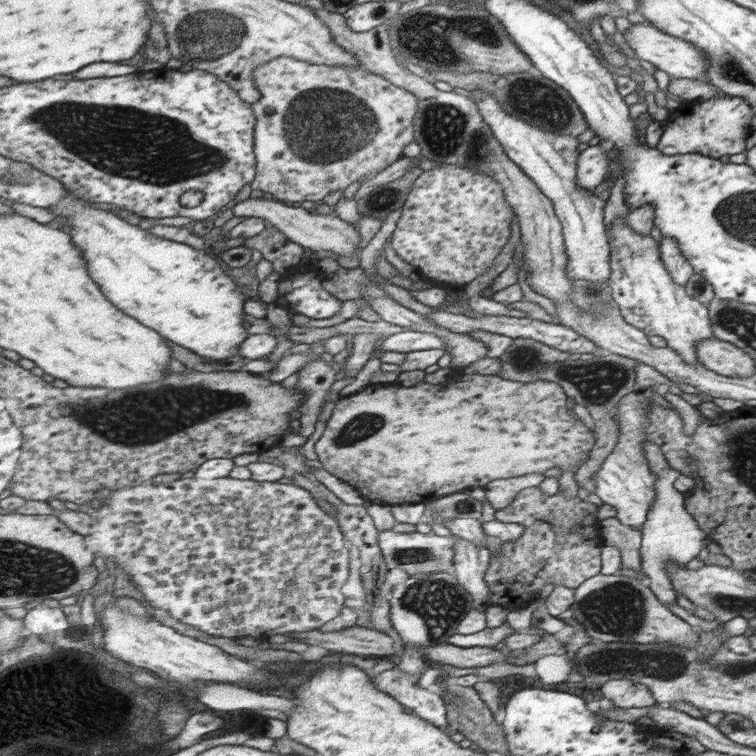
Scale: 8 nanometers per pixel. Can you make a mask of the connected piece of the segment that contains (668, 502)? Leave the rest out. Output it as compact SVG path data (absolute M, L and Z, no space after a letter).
M644 443L643 451L651 470L655 471L655 501L648 509L647 520L641 526L641 568L646 574L650 589L664 604L676 603L676 591L670 574L666 572L669 560L684 567L694 557L698 556L710 542L714 541L706 533L706 528L698 522L697 517L686 507L686 495L676 490L675 482L682 474L674 472L666 461L659 445Z

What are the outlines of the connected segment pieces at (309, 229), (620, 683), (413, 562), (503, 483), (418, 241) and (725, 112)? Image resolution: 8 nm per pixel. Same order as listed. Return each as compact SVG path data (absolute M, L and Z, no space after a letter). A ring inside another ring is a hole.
M263 197L249 198L241 203L234 204L233 209L236 216L244 216L247 218L265 218L270 222L271 226L278 227L285 232L290 240L304 245L311 251L334 251L342 256L352 256L358 250L360 235L357 228L346 220L338 217L338 214L317 214L308 211L308 205L301 207L293 207L277 199L267 200Z
M627 678L605 682L600 692L600 696L609 698L617 707L644 708L655 704L654 697L645 684L632 682Z
M388 529L379 531L378 544L381 548L386 567L389 570L399 568L408 575L434 574L434 572L454 574L455 540L456 536L439 536L433 531L430 533L401 533Z
M542 473L528 474L528 476L520 476L520 478L510 478L510 480L496 480L484 487L485 498L497 511L509 505L517 492L526 487L538 486L544 479L544 473Z
M440 164L431 170L422 171L413 182L393 232L392 248L404 262L412 264L422 277L428 278L434 285L450 282L462 286L492 268L494 258L502 252L510 238L514 213L513 206L505 197L503 186L492 175L472 167Z
M742 96L716 97L702 102L689 101L678 109L664 124L664 131L657 148L668 156L700 153L716 159L726 159L746 150L746 139L755 115L753 108Z

